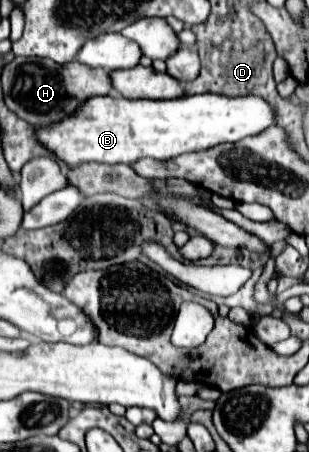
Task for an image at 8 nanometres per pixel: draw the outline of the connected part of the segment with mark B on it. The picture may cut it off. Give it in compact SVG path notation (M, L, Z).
M207 92L175 100L125 100L115 96L97 96L83 102L79 112L73 118L59 122L59 126L37 128L37 136L69 166L85 162L135 164L141 158L171 160L179 154L207 150L225 142L239 142L245 136L261 134L275 126L275 122L275 106L255 94L225 96Z

